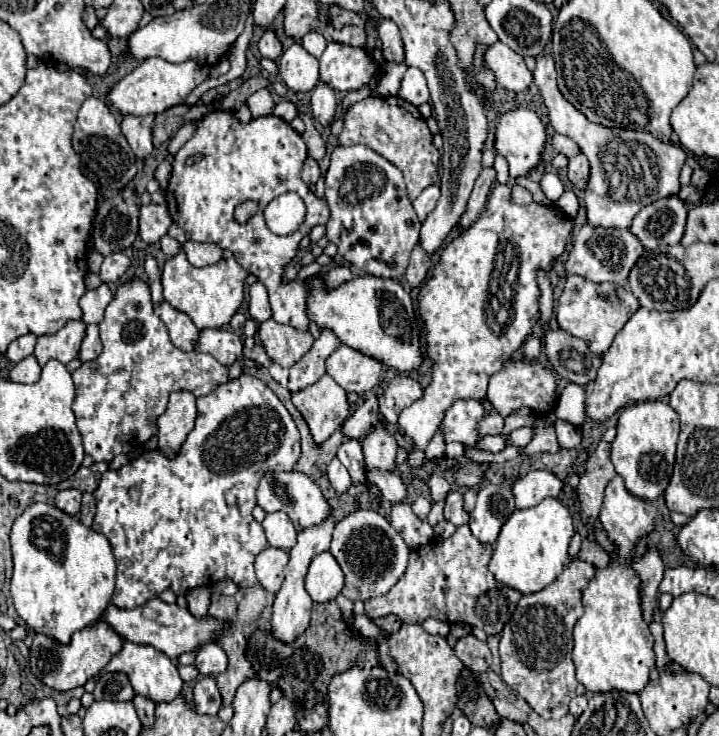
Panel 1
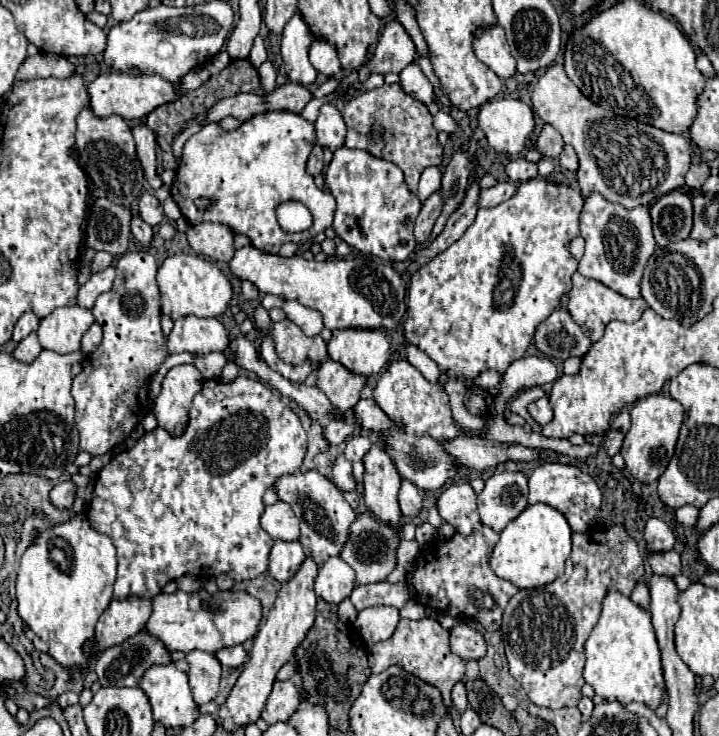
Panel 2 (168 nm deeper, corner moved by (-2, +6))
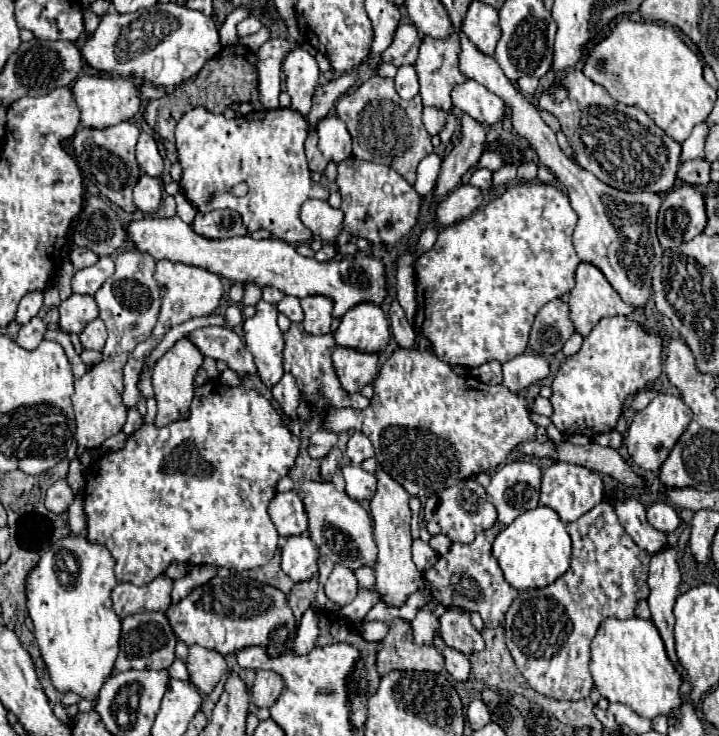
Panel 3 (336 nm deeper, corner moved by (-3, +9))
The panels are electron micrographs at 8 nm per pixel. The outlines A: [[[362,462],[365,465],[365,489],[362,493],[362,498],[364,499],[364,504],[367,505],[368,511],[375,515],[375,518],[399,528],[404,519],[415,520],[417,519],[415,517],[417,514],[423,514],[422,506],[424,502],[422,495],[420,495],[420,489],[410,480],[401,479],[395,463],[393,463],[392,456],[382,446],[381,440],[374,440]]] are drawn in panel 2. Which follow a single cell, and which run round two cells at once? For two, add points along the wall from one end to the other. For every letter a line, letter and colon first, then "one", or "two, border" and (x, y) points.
A: two, border (402, 479), (396, 497), (403, 519)

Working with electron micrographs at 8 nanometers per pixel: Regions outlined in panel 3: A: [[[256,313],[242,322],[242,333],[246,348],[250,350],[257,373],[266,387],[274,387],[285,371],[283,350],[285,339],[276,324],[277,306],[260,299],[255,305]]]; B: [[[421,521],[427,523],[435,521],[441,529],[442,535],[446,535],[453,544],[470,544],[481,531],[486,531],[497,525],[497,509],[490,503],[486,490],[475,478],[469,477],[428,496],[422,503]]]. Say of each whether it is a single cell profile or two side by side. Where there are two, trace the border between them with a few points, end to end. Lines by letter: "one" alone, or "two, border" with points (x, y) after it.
A: one
B: one

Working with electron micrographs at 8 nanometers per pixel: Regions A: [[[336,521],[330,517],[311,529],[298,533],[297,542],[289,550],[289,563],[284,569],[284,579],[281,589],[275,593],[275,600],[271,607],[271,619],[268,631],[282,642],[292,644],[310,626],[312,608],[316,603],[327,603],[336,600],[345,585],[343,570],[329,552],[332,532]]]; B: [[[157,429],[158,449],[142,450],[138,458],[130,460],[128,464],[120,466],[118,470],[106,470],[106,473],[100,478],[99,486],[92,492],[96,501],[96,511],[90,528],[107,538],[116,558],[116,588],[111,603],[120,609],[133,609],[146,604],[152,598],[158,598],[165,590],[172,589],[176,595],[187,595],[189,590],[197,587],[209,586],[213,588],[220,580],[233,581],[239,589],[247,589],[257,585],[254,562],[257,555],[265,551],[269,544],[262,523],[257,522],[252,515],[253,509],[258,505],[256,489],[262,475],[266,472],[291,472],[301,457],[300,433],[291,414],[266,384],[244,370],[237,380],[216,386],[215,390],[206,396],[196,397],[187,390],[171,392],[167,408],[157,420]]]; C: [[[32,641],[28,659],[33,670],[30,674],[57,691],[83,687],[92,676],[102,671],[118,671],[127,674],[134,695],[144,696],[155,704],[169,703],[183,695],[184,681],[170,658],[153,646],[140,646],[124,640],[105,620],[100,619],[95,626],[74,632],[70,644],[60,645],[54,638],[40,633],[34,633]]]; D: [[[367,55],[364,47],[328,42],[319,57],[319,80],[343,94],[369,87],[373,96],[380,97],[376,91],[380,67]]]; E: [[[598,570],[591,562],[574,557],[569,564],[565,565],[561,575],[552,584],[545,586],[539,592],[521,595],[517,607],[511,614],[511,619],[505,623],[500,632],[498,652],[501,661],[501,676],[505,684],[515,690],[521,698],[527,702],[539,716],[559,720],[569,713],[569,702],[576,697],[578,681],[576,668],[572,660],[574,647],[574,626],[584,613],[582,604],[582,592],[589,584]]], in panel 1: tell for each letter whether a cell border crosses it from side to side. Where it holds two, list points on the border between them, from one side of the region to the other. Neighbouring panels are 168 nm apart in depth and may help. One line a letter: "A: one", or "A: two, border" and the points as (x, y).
A: two, border (327, 551), (318, 553), (311, 560), (303, 580), (306, 592), (315, 603)
B: two, border (196, 397), (196, 414), (193, 426), (176, 454), (172, 457), (167, 457), (157, 449)
C: two, border (124, 640), (122, 647), (104, 666), (104, 670)
D: one
E: one

